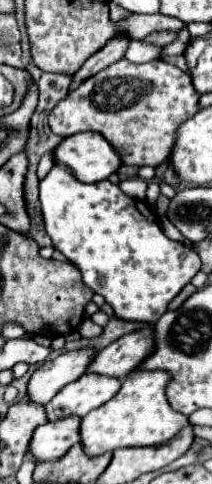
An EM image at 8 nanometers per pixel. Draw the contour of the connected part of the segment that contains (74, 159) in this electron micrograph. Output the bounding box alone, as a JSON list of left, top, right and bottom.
[54,132,120,182]

